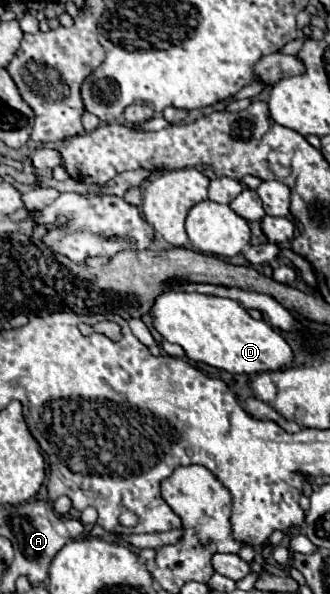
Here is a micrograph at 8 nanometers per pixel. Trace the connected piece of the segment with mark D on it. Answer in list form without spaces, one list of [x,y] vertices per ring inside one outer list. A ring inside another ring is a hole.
[[[167,291],[155,299],[151,307],[153,327],[169,343],[185,349],[191,361],[207,363],[229,373],[263,373],[277,371],[293,361],[293,351],[287,341],[265,321],[255,321],[237,301],[201,293]]]

